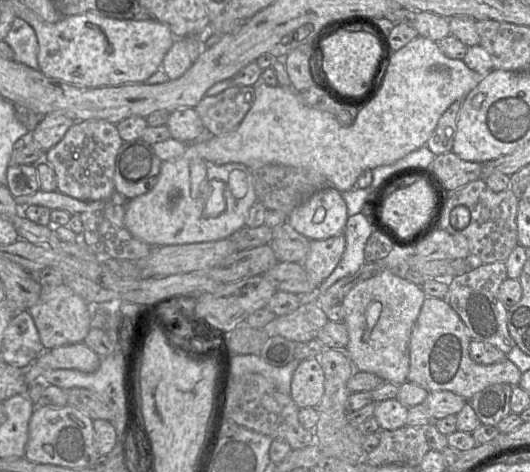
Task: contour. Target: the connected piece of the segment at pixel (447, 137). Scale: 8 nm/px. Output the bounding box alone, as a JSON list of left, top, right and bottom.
[426,100,464,156]

